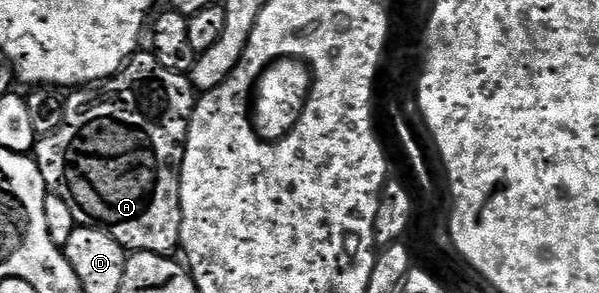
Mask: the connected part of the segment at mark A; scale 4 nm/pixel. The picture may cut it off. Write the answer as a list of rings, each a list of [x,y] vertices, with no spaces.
[[[139,50],[124,66],[117,71],[111,79],[103,79],[102,82],[88,87],[80,87],[71,90],[65,96],[66,116],[59,128],[50,135],[43,135],[37,140],[32,152],[33,158],[38,164],[40,173],[46,182],[49,194],[61,197],[68,201],[68,209],[72,209],[72,217],[79,227],[95,227],[106,231],[128,253],[147,251],[157,255],[170,255],[179,250],[182,242],[182,206],[180,205],[180,173],[184,161],[184,149],[188,137],[188,125],[194,112],[196,92],[190,83],[189,74],[181,75],[172,69],[164,69],[160,61],[149,50]]]

